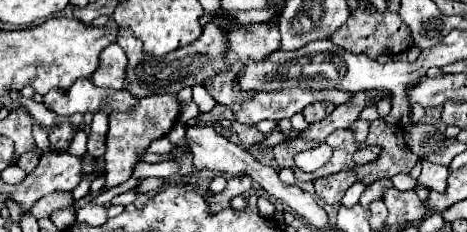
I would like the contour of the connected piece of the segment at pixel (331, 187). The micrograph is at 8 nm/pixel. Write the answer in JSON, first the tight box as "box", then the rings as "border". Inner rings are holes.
{"box":[315,171,357,203],"border":[[[341,171],[341,173],[335,173],[335,175],[321,177],[321,179],[315,181],[315,193],[325,203],[339,203],[341,197],[345,195],[347,187],[353,185],[353,181],[357,181],[353,171]]]}

